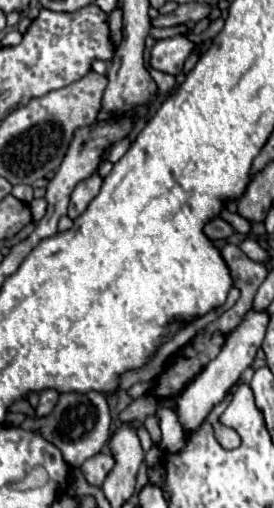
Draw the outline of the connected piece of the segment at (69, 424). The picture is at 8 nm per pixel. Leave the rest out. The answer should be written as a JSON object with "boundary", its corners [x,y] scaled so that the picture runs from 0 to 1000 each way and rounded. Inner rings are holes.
{"boundary":[[[321,772],[321,776],[219,776],[219,787],[204,795],[204,803],[190,807],[190,819],[161,823],[161,827],[124,827],[124,823],[95,823],[80,843],[88,846],[139,846],[175,870],[204,874],[204,882],[219,882],[219,890],[234,894],[234,906],[248,906],[248,913],[263,921],[292,921],[307,906],[350,898],[372,878],[394,870],[401,862],[401,811],[394,811],[394,795],[387,795],[387,780],[358,776],[358,772]]]}

